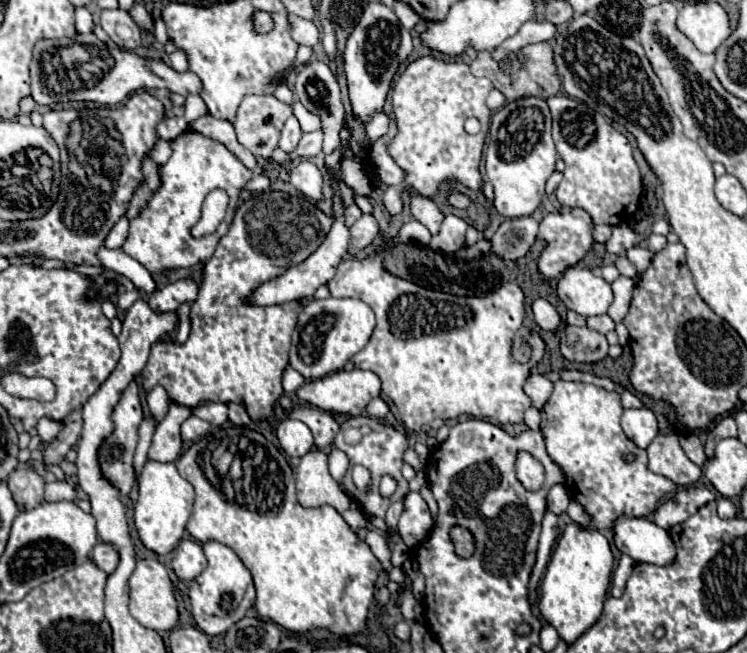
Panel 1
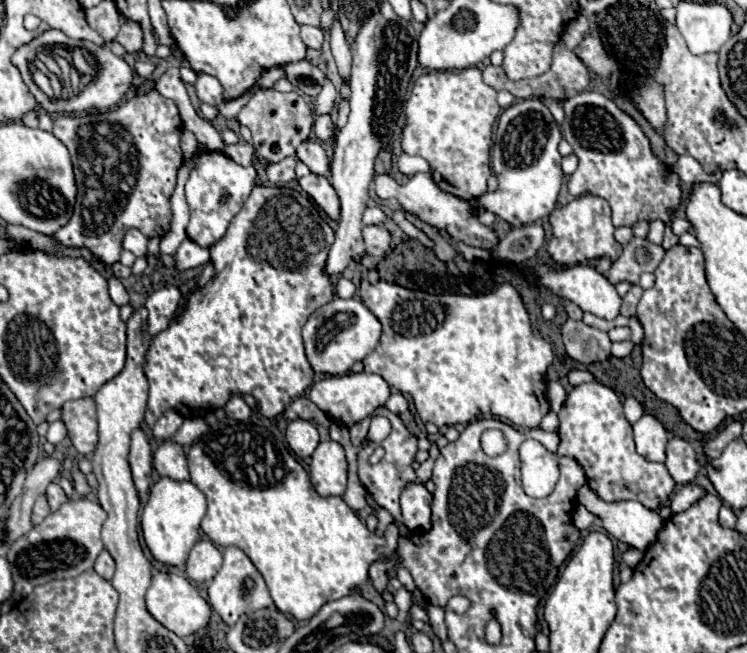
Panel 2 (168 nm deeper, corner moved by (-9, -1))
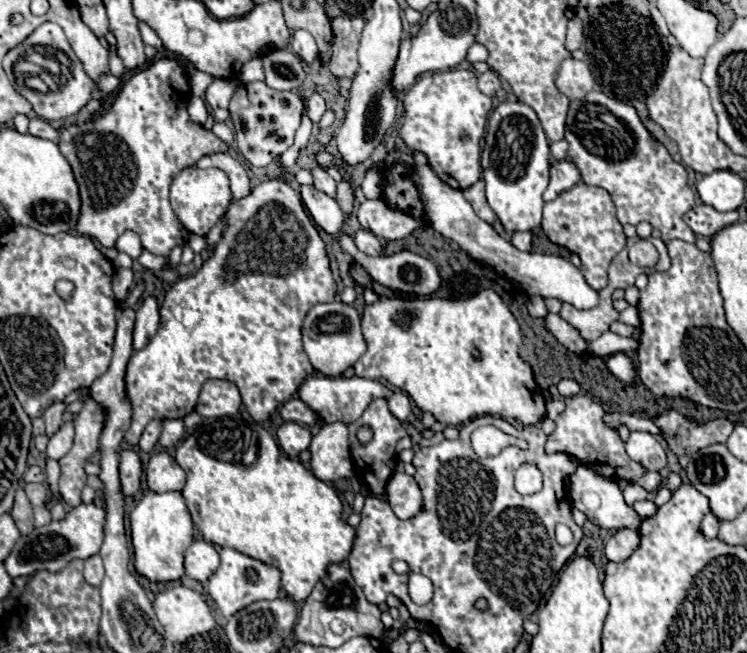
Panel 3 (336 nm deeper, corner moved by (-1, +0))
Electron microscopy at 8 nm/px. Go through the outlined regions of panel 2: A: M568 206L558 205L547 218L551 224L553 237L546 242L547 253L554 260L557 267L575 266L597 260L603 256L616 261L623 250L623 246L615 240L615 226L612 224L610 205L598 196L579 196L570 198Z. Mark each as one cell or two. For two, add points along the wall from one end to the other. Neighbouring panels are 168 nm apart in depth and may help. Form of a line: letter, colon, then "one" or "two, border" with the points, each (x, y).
A: one

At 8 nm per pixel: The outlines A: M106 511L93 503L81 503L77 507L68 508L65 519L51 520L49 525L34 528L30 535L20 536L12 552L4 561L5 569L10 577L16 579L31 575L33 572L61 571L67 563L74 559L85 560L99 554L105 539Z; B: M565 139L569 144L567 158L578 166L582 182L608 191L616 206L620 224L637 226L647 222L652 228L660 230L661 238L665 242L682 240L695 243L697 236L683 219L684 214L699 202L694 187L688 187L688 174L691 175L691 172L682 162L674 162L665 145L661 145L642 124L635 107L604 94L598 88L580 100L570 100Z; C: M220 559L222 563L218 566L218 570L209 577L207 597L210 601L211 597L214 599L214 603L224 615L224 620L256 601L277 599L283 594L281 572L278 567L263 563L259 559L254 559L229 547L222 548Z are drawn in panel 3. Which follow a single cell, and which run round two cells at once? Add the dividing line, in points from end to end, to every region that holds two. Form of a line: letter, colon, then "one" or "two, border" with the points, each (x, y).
A: one
B: one
C: one

